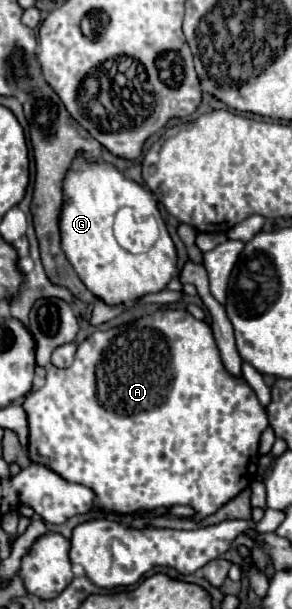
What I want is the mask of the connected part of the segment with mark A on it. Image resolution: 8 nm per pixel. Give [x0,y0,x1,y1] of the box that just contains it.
[23,310,269,522]

